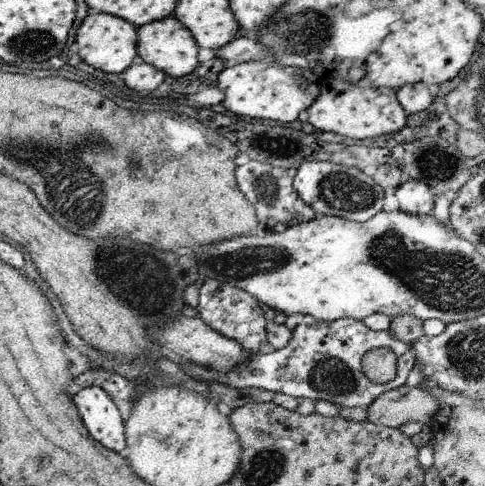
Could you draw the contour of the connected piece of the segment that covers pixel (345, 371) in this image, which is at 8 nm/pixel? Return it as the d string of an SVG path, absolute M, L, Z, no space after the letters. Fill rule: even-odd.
M305 315L293 330L289 343L281 349L270 349L252 354L241 369L223 373L208 367L177 359L175 361L184 374L200 381L218 381L234 389L257 388L284 393L293 397L310 398L315 402L328 401L339 407L366 408L383 392L404 386L410 370L415 366L415 354L411 346L392 336L389 331L375 331L363 321L355 318L341 318L326 322ZM391 348L397 358L396 376L387 383L377 385L364 376L362 357L369 350Z

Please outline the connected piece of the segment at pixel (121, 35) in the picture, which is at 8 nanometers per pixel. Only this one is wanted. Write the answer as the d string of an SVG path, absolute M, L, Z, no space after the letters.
M108 13L87 14L75 35L74 50L78 56L89 64L121 77L122 73L138 59L137 56L137 27L126 19Z

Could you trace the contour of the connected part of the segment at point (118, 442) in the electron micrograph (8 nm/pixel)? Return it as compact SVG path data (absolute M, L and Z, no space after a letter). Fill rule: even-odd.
M91 386L77 389L71 398L85 427L99 443L117 453L127 447L124 442L125 424L122 424L120 412L108 393L98 386Z

